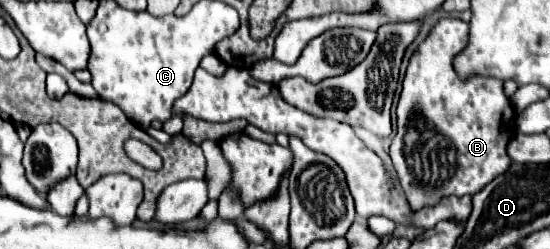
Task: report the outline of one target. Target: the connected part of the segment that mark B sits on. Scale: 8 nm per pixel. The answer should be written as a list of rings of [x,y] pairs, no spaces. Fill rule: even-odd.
[[[442,18],[424,44],[416,50],[412,56],[406,78],[404,78],[404,88],[400,94],[400,102],[396,109],[397,133],[390,144],[390,158],[394,162],[394,168],[398,172],[398,182],[400,188],[406,194],[410,210],[420,210],[422,206],[434,206],[438,200],[444,196],[464,196],[464,194],[476,194],[482,190],[488,182],[492,182],[498,174],[504,174],[504,170],[512,164],[506,146],[510,138],[514,136],[514,122],[516,114],[512,108],[510,98],[504,94],[504,82],[498,82],[496,78],[486,78],[486,76],[470,76],[470,78],[460,78],[458,72],[454,70],[454,56],[460,54],[466,48],[466,38],[468,38],[468,24],[456,18]],[[422,120],[430,132],[434,132],[434,150],[426,148],[424,144],[424,160],[422,164],[426,170],[416,174],[416,170],[408,164],[406,160],[406,134],[412,126]]]

